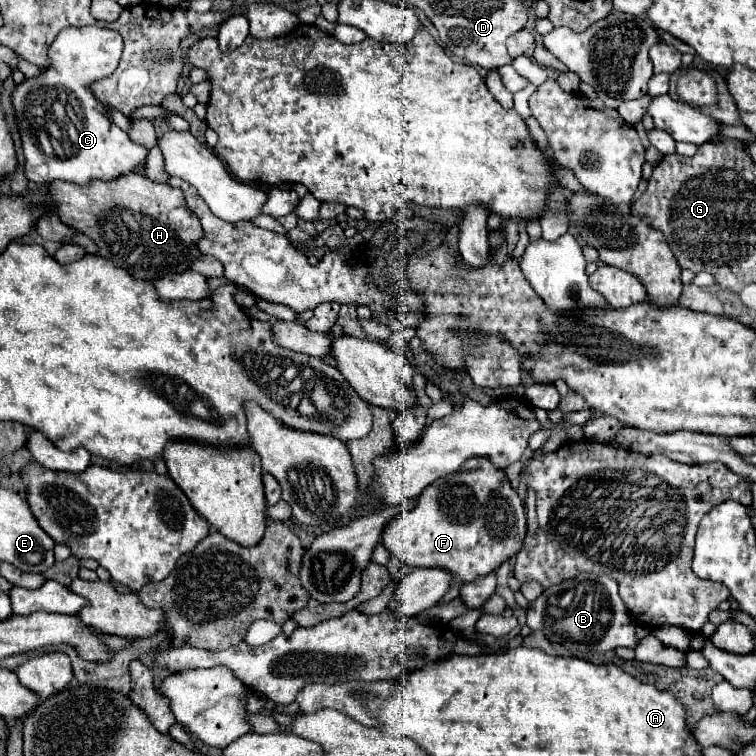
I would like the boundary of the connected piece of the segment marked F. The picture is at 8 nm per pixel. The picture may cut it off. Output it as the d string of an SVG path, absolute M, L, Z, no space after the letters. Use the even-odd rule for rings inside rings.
M480 460L478 470L456 472L454 476L448 476L448 480L438 480L426 488L414 510L402 512L386 524L382 544L410 568L442 568L452 574L454 582L466 584L492 574L502 562L516 556L524 536L526 512L518 492L510 486L502 470ZM458 486L470 496L452 498L450 490L456 488L458 492Z

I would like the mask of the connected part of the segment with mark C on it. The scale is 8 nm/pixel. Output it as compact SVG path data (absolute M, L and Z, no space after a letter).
M82 26L82 28L64 28L56 40L52 42L50 46L50 60L52 60L52 66L48 66L38 78L28 78L24 80L16 90L14 90L14 96L12 96L12 102L14 102L14 108L16 108L16 116L18 116L18 128L22 130L22 144L24 144L24 158L26 158L26 166L24 166L24 174L28 176L28 180L32 180L34 184L38 186L44 186L44 184L50 184L52 180L68 180L68 182L76 182L76 184L90 184L92 180L116 180L128 172L136 172L148 158L148 148L142 146L142 144L136 144L128 138L128 134L124 130L120 130L110 114L106 112L106 108L102 106L102 102L88 90L88 82L94 82L102 76L110 76L116 66L118 66L118 60L120 60L120 54L122 54L122 36L116 32L116 30L110 30L110 28L102 28L102 26Z

